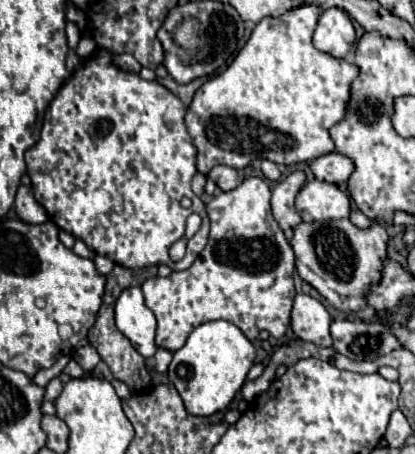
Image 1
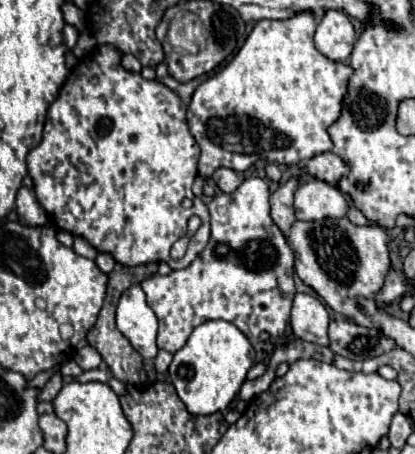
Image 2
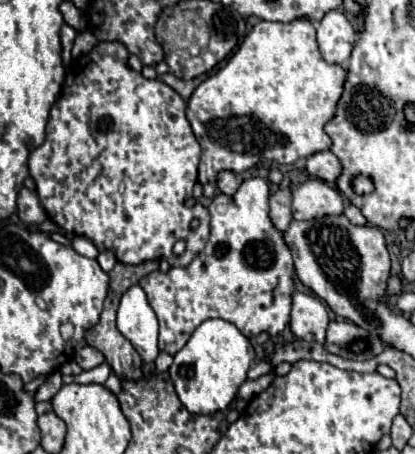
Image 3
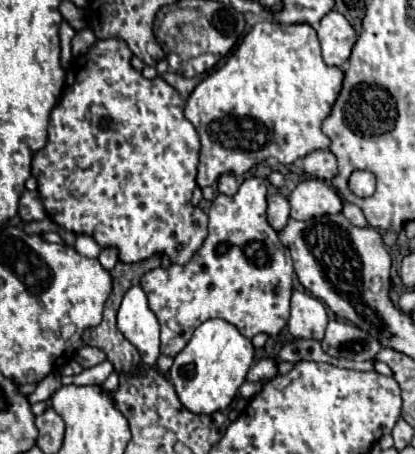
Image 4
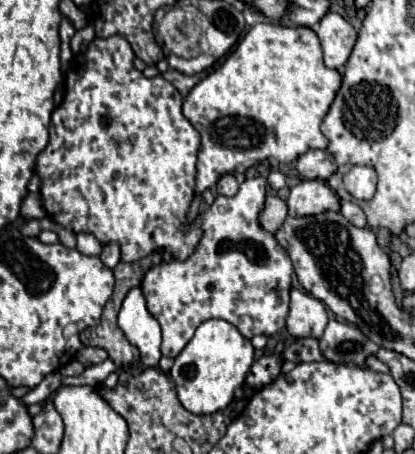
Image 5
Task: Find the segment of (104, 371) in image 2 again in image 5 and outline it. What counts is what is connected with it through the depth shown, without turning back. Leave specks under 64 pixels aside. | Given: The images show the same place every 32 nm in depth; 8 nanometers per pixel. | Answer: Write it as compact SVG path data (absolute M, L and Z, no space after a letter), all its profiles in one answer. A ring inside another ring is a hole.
M106 360L104 364L98 364L98 366L92 366L92 368L86 368L86 372L82 376L72 376L72 378L62 378L62 384L64 386L98 386L104 382L104 378L110 374L110 372L124 372L128 368L124 366L116 366L112 360Z

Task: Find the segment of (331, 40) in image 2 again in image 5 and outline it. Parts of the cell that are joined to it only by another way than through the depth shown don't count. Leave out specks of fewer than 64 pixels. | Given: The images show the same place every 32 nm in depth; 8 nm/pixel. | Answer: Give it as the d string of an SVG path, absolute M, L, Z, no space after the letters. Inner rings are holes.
M328 12L320 20L316 34L318 34L318 40L324 50L324 64L332 70L342 72L342 68L352 52L352 46L356 44L356 38L358 38L352 24L346 22L340 14Z

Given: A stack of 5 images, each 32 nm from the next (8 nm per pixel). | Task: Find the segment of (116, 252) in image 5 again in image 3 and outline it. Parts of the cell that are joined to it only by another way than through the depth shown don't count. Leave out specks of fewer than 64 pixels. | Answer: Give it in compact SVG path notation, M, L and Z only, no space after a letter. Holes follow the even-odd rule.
M104 250L104 252L100 252L98 264L104 268L104 272L110 272L110 270L114 268L114 264L116 264L116 254L114 254L114 250Z

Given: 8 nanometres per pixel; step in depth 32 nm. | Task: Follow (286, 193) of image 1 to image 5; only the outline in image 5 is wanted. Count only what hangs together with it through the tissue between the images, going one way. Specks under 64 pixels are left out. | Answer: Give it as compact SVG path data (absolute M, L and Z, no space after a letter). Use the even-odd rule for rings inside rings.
M268 196L266 198L266 208L260 210L258 222L264 230L268 232L276 232L276 228L280 228L280 224L286 218L286 202L282 202L278 196Z

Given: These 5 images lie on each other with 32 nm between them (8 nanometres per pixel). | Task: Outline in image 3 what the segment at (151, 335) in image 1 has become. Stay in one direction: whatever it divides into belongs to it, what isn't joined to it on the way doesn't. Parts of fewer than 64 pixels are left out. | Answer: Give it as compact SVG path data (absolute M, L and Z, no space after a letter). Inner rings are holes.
M140 286L124 292L118 308L118 330L132 342L144 362L154 362L158 356L158 320L152 312L146 294Z

